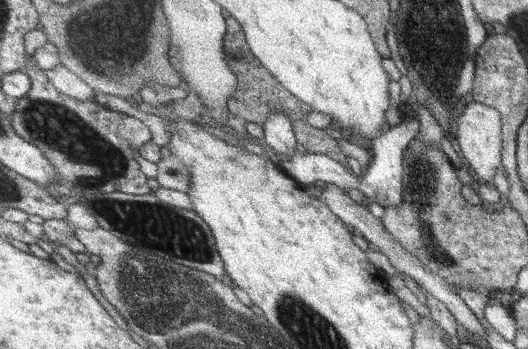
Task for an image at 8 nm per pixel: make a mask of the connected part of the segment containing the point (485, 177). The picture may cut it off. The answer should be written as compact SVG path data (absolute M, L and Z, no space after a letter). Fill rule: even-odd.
M467 99L464 103L462 116L456 120L456 130L459 148L465 157L464 164L468 164L471 172L479 182L491 183L498 168L503 164L504 152L504 124L503 115L494 106Z

